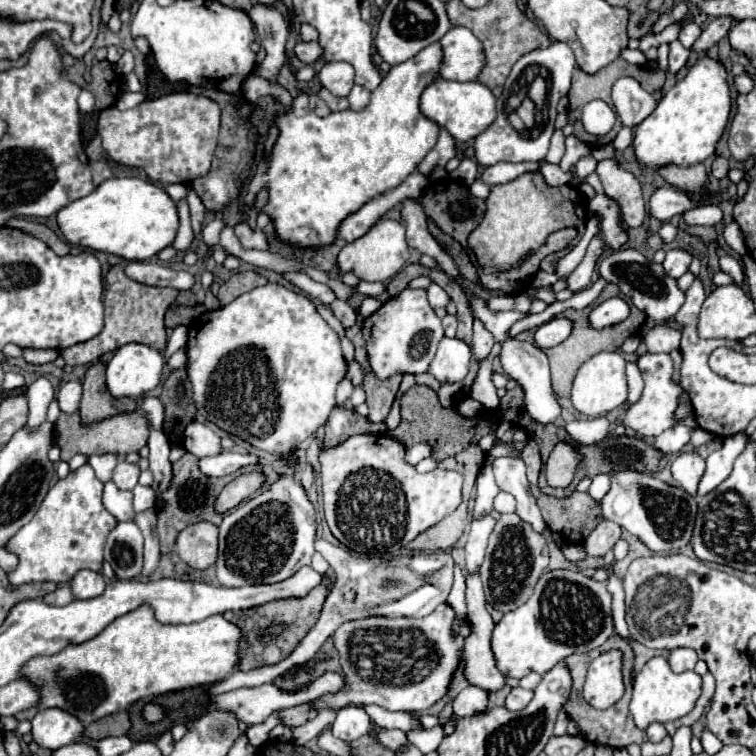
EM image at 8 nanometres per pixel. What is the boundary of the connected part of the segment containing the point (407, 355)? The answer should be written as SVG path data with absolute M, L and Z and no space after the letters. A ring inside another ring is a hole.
M407 287L365 319L363 337L367 341L367 355L373 373L379 379L389 379L395 373L425 373L435 357L439 341L443 339L443 327L427 301L427 291Z

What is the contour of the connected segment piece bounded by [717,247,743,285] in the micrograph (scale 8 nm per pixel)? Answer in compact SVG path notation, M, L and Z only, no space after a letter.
M717 247L717 257L719 257L721 271L727 273L727 275L731 275L735 279L735 283L741 285L741 281L743 281L743 267L741 267L741 263L735 261L731 255L727 255L721 247Z

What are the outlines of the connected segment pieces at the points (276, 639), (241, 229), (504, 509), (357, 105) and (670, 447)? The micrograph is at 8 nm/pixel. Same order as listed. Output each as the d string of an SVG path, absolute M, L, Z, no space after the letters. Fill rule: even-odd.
M325 573L323 577L325 577L325 581L321 581L321 585L317 585L317 589L309 591L305 597L271 601L271 603L259 605L257 609L225 613L225 617L243 631L243 641L239 647L239 657L241 657L239 669L241 671L251 671L261 665L275 665L275 663L283 661L301 643L305 633L309 633L309 629L317 623L323 601L329 593L329 587L333 585L333 579L329 573Z
M239 223L233 229L245 249L269 249L267 235L263 231L253 231L253 229L249 229L247 223Z
M501 491L495 501L493 501L493 507L499 511L499 513L515 513L515 497Z
M355 85L355 87L351 89L351 93L349 93L347 99L349 99L353 111L361 111L361 109L367 107L369 97L371 97L371 91L369 91L369 89L365 89L365 87L361 87L361 85Z
M679 423L679 425L675 425L675 427L671 427L665 433L655 437L655 449L659 449L665 455L677 453L677 451L681 451L689 443L691 435L693 435L693 429Z

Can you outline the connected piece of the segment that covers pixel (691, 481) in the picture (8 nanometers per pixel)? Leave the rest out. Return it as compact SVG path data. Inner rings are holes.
M685 451L673 461L671 473L679 487L689 495L697 495L697 485L705 473L705 459L697 451Z

